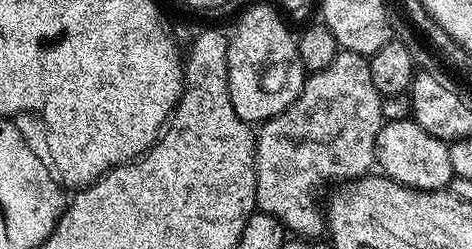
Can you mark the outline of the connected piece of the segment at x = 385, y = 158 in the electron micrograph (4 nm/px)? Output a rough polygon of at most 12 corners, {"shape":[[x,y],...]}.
{"shape":[[412,118],[383,123],[374,159],[406,188],[455,177],[447,141]]}

